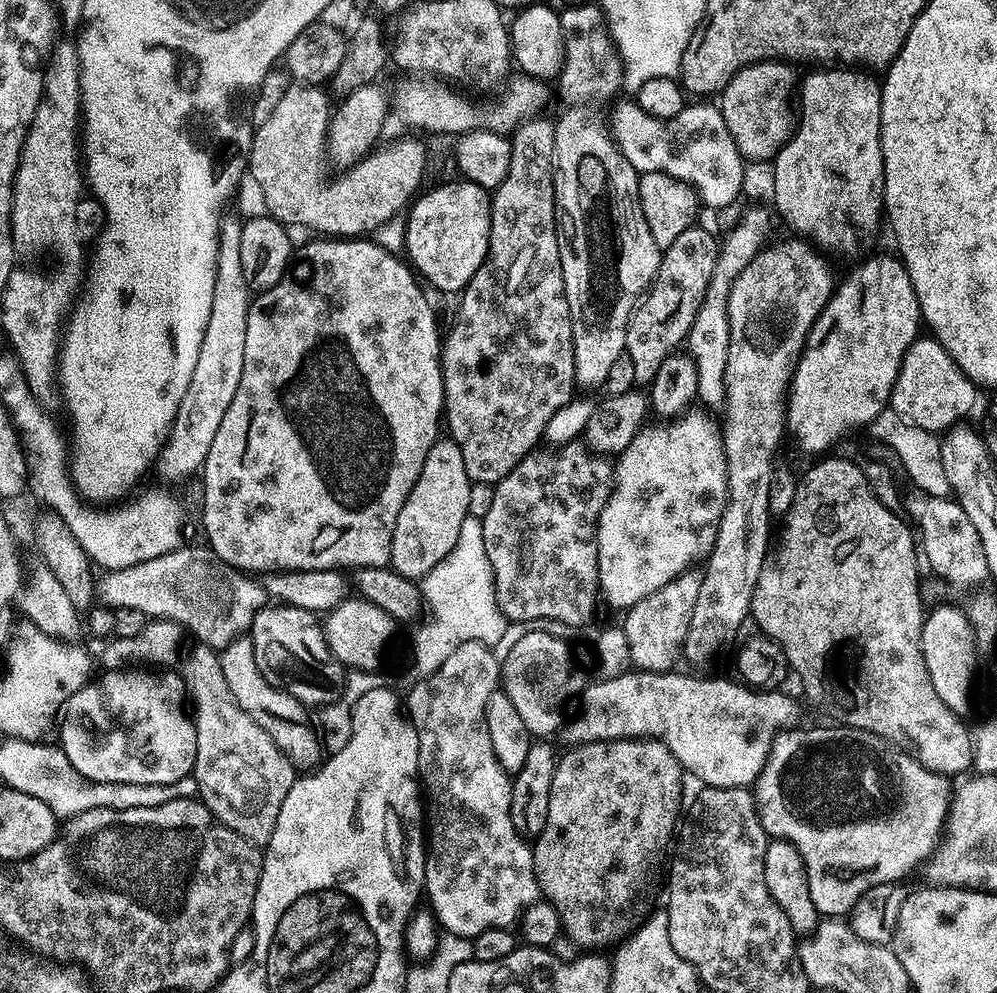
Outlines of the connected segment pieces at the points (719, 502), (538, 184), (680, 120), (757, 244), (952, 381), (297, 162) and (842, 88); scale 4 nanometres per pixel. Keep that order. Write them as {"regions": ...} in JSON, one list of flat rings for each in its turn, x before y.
{"regions":[[[697,410,689,411,687,414,675,419,668,430,655,432,649,426,640,429,633,438,624,452,621,452,614,464,614,489,612,497,608,499,608,505,604,507,600,515,600,522,596,525,594,539,598,546,598,589,599,595,612,608,621,608,627,610,633,608,638,602,642,602,642,598,646,598,650,594,654,594,658,590,662,590,662,586,679,581,683,572,689,571,693,567,695,560,703,561,711,552,714,542,716,541,715,527,720,523,724,507,728,501,728,463,726,462,726,454,724,453,724,442,721,429,715,428,702,413]],[[536,114,531,118,523,121,511,133,512,149,510,150,510,170,508,176,501,184,491,193,492,198,492,217,490,218,490,238,488,239,488,253,482,262,482,266,478,266,478,270,474,274,474,278,470,278,468,285,464,287,464,291,459,293,460,309,456,312,456,321,452,324,452,329,447,329,446,335,442,340,442,351,440,354,440,365,442,366,442,374,444,375,444,416,446,417,446,432,450,439,457,444,462,452,462,459,465,462,466,474,469,475,473,484,491,484,495,486,502,478,506,478,506,474,510,474,510,470,514,470,514,466,518,466,518,462,522,462,522,458,526,458,528,453,533,451,544,440,544,431,550,422,550,418,554,418,554,414,558,414,558,410,562,410,562,406,566,406,568,401,573,399,574,392,572,388,577,387,576,367,574,366,574,334,572,333,572,319,570,318,570,306,566,302,566,294,564,293,564,283,562,282,562,262,560,261,560,234,558,231,558,205,556,203,556,177,554,175,554,157,556,155,556,147,554,146,554,138,556,137,556,126,551,119,543,120,543,115]],[[628,102,614,110,610,127,616,145,637,173,661,172,681,180,696,192,703,207,724,208,741,199,746,160,715,103,692,102,674,118,658,120]],[[748,206,740,216,740,221,728,232,725,240,719,241,720,253,714,262,714,274,710,274,710,286,706,286,706,294,702,298,700,308,696,312,694,322,688,331,686,341,687,355,696,363,698,382,696,395,699,403,709,404,716,408,725,403,728,387,724,385,726,378,726,354,730,350,730,318,728,317,728,303,734,282,750,262,769,243,768,235,772,232,773,213,767,212,764,206]],[[919,337,907,350,889,400,891,411,911,427,933,434,955,427,976,402,976,385,935,337]],[[291,85,292,88,288,88,284,92,284,100,280,100,276,104,276,109,265,118,264,121,255,125,252,134,252,147,248,149,248,155,246,157,249,165,256,164,256,169,251,169,250,175,262,188,263,197,265,198,267,206,267,215,272,219,280,221,285,226,293,226,292,224,301,224,304,228,313,228,313,233,323,234,328,238,360,238,365,234,372,234,375,228,380,228,388,219,391,218,395,212,403,213,406,205,417,195,418,189,416,187,420,184,420,179,424,176,424,167,428,164,428,152,424,149,424,144,420,140,415,140,412,136,404,136,401,140,392,140,389,144,381,143,375,150,369,152,368,155,364,155,360,160,348,166,341,176,336,176,333,180,328,180,328,168,324,165,324,154,326,155,326,149,329,147,328,142,328,126,332,120,334,111,334,104,328,101,328,96,324,93,325,89,320,86,299,86]],[[820,66,798,88,798,123,791,140,774,157,770,168,775,211,793,228,793,233,823,249,848,248,860,228,882,224,884,211,884,163,880,145,881,81,856,66]]]}

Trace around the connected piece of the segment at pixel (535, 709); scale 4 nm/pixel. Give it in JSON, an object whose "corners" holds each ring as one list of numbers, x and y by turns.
{"corners":[[528,632,525,636,518,637,513,642,508,657,503,657,500,678,502,691,514,702,518,714,522,717,522,722,526,722,526,730,530,730,536,738,552,738,548,736,554,735,560,727,560,731,565,727,564,707,567,706,571,696,581,695,586,684,586,680,583,680,578,673,572,672,572,656,568,653,567,642,552,632]]}

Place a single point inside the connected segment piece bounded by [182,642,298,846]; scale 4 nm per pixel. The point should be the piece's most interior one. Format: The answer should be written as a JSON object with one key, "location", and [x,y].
{"location":[243,778]}

